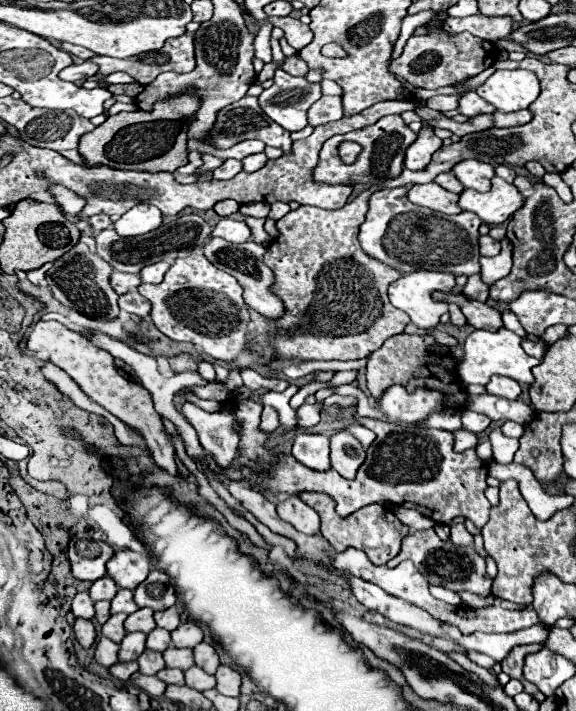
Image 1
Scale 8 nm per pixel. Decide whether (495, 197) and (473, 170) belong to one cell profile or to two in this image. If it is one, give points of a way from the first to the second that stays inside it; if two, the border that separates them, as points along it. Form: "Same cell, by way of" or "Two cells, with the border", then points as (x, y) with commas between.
Two cells, with the border (465, 189), (471, 188), (477, 190), (478, 192), (487, 192), (490, 189), (492, 178), (495, 175)

